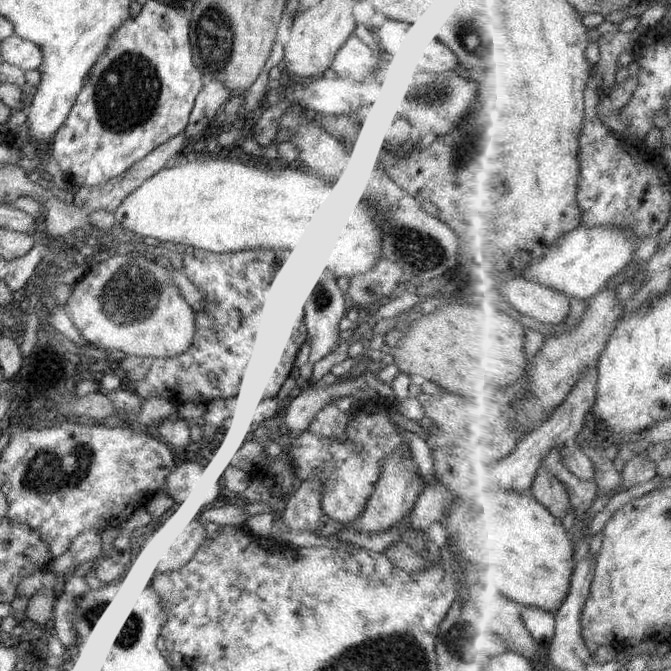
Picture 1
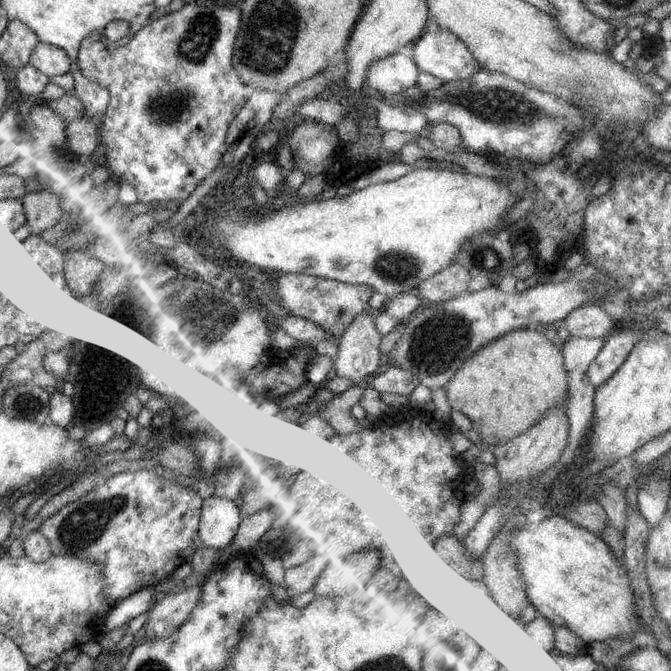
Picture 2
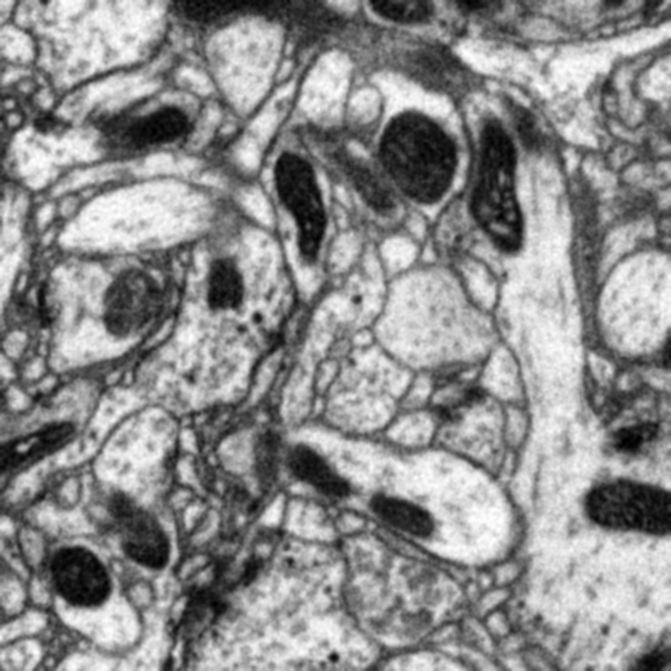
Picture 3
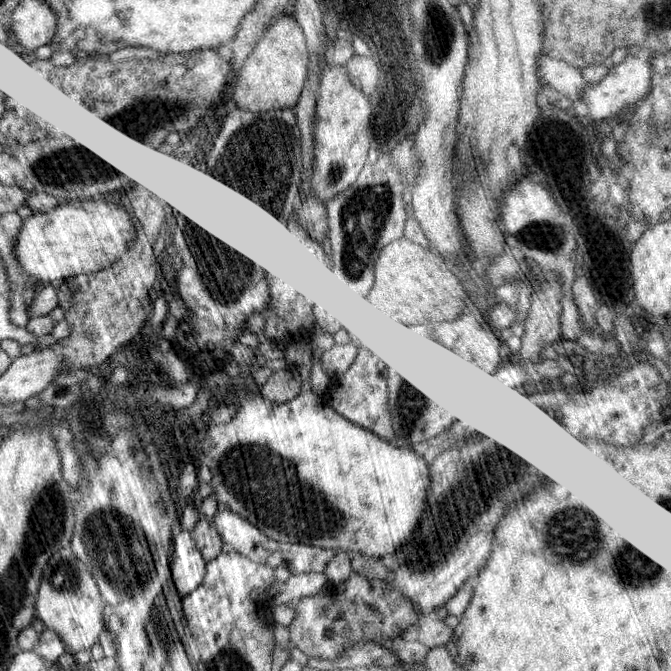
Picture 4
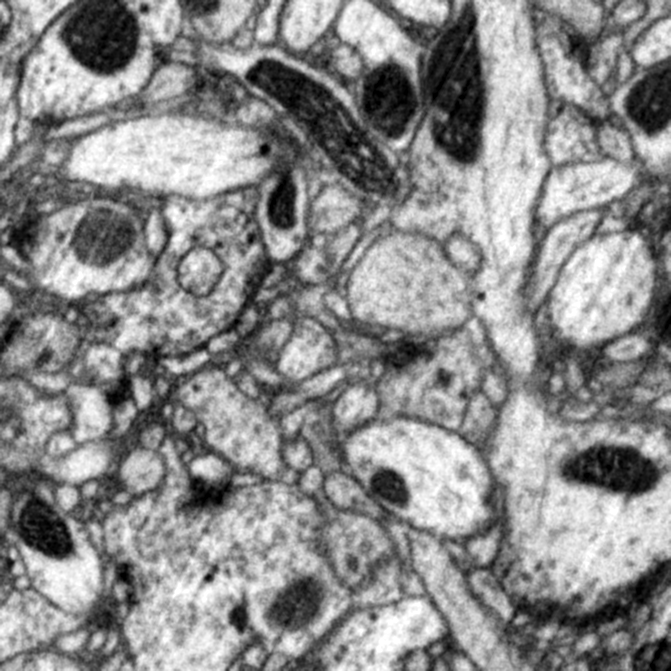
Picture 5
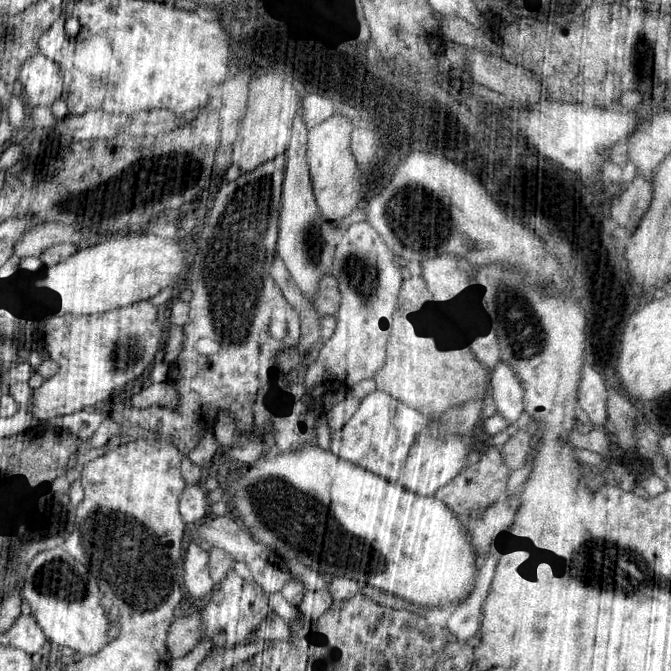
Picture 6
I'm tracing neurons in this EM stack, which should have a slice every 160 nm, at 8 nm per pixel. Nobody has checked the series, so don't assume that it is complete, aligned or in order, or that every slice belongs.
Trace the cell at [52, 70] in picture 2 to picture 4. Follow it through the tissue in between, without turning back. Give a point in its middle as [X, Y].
[33, 25]

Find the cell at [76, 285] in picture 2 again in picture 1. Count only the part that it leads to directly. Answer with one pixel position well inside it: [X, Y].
[12, 245]

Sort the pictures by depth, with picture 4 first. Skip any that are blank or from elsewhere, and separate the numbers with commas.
4, 6, 3, 5, 1, 2

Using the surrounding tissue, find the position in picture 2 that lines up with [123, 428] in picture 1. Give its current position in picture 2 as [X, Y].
[162, 476]

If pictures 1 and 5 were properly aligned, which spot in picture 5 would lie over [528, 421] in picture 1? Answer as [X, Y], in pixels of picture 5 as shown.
[470, 375]

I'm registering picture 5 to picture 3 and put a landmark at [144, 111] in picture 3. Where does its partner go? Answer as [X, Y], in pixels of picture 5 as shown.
[120, 50]

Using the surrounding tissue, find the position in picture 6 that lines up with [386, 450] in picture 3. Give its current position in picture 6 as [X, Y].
[384, 503]

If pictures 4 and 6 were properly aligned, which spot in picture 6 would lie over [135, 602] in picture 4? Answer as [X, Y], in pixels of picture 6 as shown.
[138, 606]

